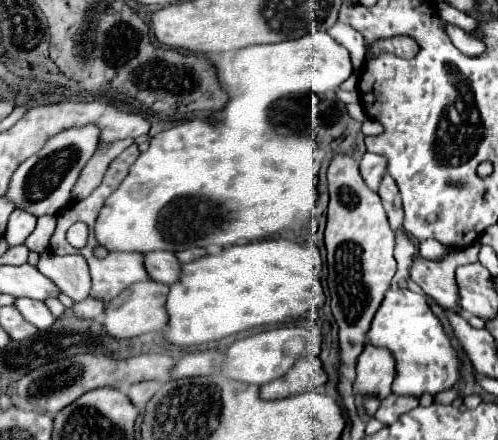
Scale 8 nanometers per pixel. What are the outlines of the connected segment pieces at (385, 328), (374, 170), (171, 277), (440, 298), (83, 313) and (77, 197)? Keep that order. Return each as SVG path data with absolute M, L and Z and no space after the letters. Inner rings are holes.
M388 290L368 330L368 342L392 352L396 376L392 392L400 396L422 396L454 388L462 380L460 350L454 346L442 322L434 316L426 298L410 290Z
M366 152L362 162L360 162L360 174L362 174L364 182L370 188L374 188L374 192L376 192L384 174L386 174L386 158L372 154L372 152Z
M148 252L144 254L144 268L154 282L174 284L180 276L180 264L174 252Z
M472 244L464 250L450 252L442 262L430 262L418 258L410 268L410 278L424 290L424 294L432 296L444 310L460 314L462 308L458 304L460 294L454 280L454 270L460 264L478 260L480 244Z
M84 298L82 302L74 302L72 312L74 312L74 316L78 316L80 320L100 318L102 312L104 312L104 302L94 300L94 298Z
M120 140L120 142L114 142L112 146L100 150L100 154L96 154L94 158L88 160L88 164L84 166L74 190L72 190L72 202L80 202L84 198L88 198L92 194L94 188L100 186L110 162L122 154L134 140Z

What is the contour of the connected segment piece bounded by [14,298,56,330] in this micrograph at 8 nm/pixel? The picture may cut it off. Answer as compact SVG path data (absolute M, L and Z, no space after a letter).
M18 298L14 302L14 306L18 308L18 312L22 312L22 316L34 324L36 328L40 330L48 330L52 324L54 324L54 316L50 314L50 310L46 308L44 302L38 302L38 300L30 300L30 298Z

